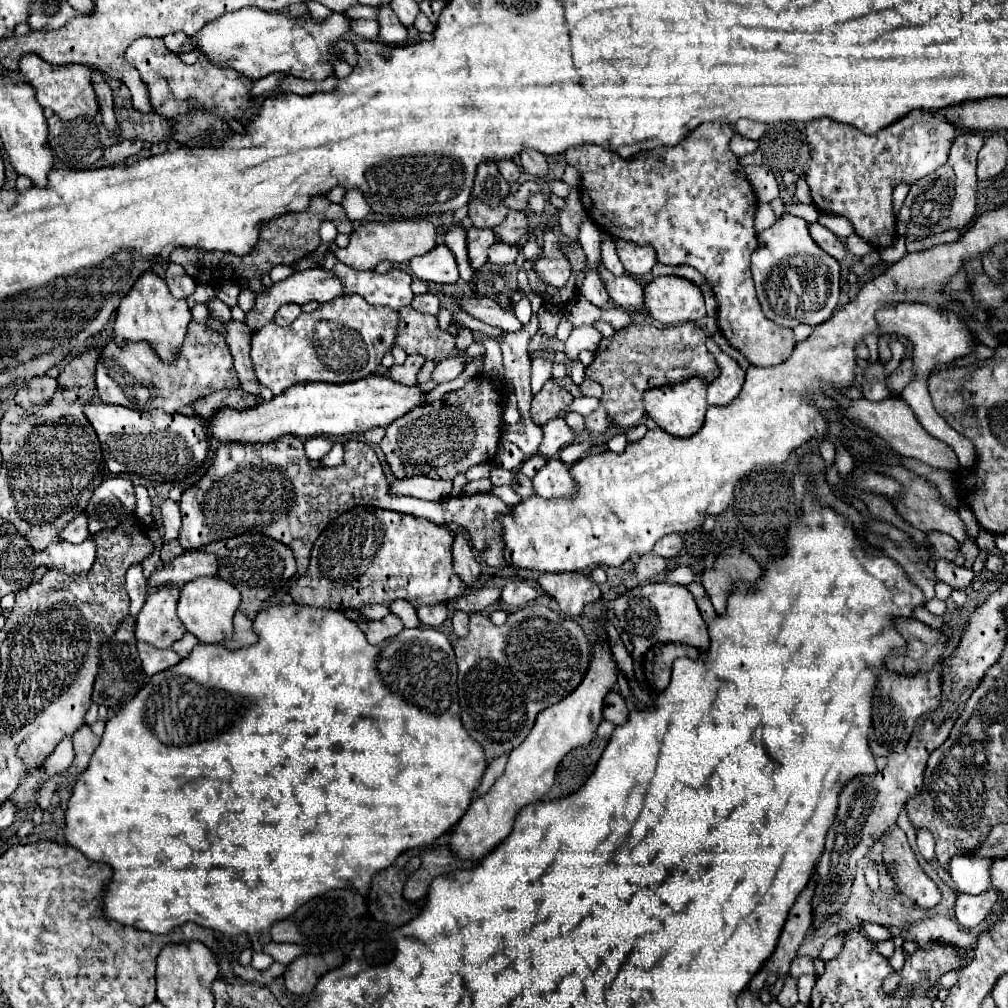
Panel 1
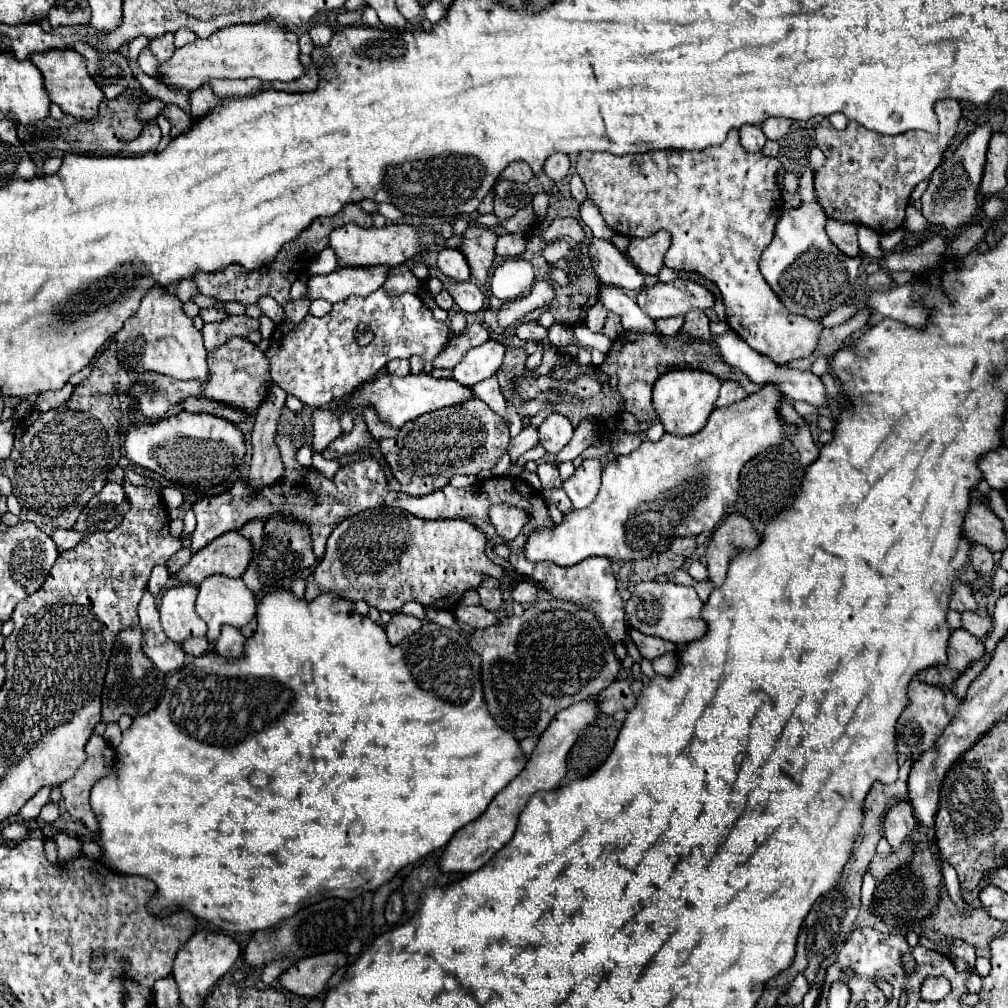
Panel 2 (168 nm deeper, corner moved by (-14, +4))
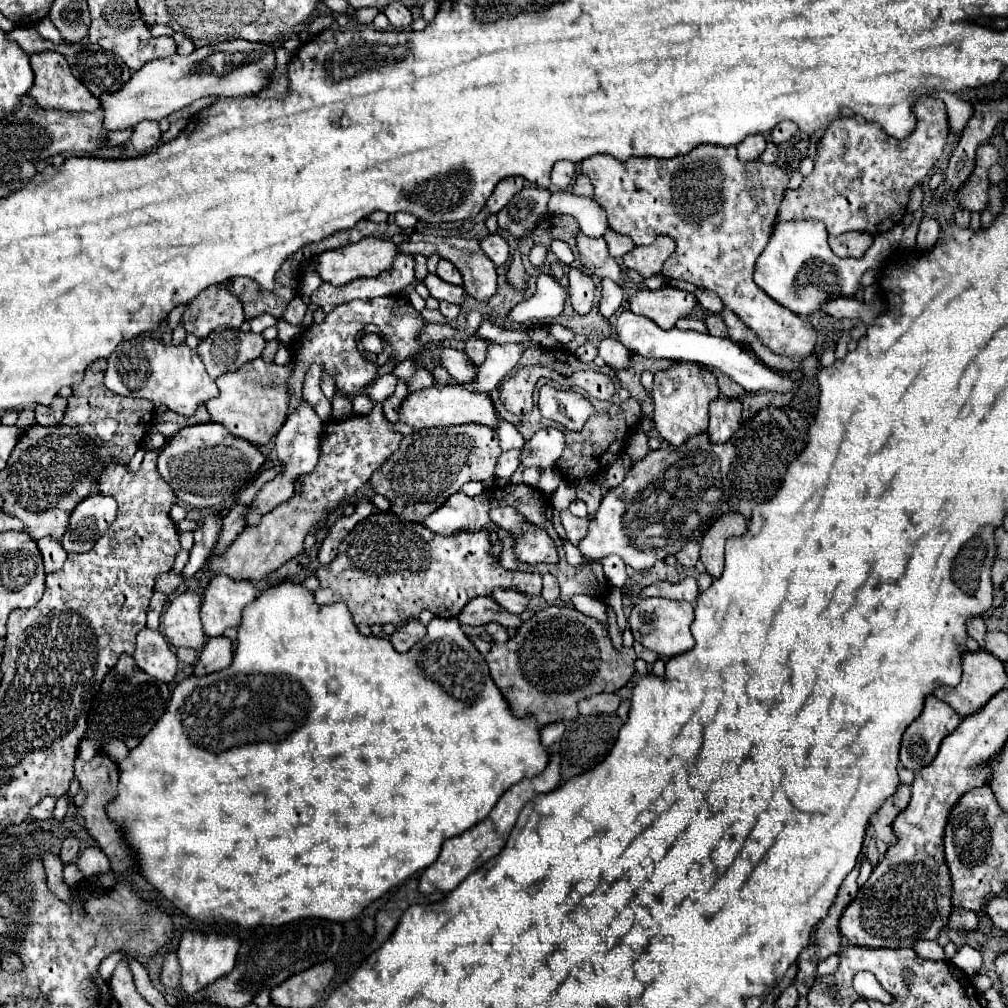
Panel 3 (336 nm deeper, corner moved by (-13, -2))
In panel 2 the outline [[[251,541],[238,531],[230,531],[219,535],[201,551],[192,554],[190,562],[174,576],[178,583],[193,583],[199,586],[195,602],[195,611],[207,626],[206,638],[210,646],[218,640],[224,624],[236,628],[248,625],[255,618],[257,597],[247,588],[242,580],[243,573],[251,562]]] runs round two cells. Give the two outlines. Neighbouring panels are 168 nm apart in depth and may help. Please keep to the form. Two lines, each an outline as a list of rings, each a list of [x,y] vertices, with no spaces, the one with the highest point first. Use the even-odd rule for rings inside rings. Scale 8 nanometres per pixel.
[[[238,531],[219,535],[201,551],[192,554],[190,562],[174,576],[178,583],[193,583],[199,586],[212,575],[242,578],[251,562],[251,541]]]
[[[216,574],[200,583],[195,602],[195,611],[206,623],[206,638],[210,646],[218,640],[224,624],[241,628],[248,625],[255,618],[258,602],[256,598],[256,594],[247,588],[242,578],[230,578],[226,577],[226,575]]]

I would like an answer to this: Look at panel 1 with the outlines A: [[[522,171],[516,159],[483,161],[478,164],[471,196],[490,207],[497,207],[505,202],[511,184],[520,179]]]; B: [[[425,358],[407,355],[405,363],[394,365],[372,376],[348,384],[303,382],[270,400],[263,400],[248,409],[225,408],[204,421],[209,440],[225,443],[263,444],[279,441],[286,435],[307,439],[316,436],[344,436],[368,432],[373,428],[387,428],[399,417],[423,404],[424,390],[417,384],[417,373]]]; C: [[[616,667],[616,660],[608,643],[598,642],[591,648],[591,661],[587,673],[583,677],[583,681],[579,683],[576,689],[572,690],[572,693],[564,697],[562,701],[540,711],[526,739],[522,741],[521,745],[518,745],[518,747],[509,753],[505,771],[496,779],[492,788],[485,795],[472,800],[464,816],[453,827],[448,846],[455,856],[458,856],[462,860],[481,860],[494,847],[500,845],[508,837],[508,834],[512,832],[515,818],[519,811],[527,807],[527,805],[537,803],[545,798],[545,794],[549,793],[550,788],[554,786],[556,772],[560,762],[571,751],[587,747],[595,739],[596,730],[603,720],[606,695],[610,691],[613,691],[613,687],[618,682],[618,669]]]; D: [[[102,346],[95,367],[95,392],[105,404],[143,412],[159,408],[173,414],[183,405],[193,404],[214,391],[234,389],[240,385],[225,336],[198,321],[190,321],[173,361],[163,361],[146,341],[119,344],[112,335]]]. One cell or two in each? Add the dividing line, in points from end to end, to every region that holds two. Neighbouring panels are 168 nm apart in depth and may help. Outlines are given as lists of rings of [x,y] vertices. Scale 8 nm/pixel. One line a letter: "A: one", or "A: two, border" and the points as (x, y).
A: two, border (496, 162), (497, 170), (511, 183)
B: two, border (381, 372), (396, 382), (415, 386)
C: one
D: one

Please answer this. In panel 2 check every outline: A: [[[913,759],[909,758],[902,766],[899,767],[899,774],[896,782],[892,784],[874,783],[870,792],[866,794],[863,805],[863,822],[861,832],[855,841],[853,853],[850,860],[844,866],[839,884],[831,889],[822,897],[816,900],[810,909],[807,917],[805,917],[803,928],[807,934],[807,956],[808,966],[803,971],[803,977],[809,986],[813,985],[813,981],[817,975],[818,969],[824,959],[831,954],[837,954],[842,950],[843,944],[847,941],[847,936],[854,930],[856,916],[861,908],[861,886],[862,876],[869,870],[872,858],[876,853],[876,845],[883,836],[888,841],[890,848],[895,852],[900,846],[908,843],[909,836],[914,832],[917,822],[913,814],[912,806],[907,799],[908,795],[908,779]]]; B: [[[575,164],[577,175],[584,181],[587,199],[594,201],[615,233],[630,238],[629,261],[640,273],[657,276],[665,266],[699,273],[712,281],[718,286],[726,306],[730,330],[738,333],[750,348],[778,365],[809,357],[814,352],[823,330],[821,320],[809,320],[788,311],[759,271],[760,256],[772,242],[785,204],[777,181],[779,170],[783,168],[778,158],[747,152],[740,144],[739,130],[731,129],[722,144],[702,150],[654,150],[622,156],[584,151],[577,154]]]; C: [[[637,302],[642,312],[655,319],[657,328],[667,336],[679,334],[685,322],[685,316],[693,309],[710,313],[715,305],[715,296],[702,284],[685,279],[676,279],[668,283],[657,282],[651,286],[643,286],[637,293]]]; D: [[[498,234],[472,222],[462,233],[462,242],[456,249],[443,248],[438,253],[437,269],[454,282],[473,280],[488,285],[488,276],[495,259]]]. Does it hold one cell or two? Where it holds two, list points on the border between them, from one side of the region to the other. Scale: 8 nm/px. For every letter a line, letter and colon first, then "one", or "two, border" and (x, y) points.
A: two, border (906, 798), (902, 797), (896, 801), (883, 814), (883, 835)
B: two, border (630, 238), (645, 237), (665, 229), (669, 233), (670, 244), (665, 252), (664, 265)
C: two, border (684, 316), (677, 315), (655, 320)
D: two, border (457, 248), (465, 259), (472, 278)

